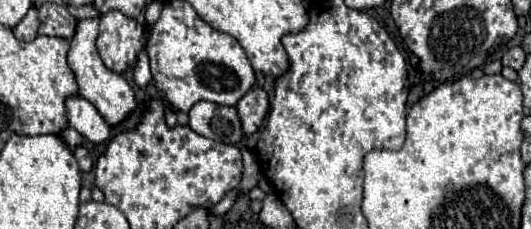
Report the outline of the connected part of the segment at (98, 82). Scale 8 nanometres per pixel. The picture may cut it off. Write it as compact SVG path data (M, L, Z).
M82 19L82 21L78 21L76 33L70 39L68 65L70 65L70 69L76 75L76 81L78 81L78 87L80 87L80 95L84 99L88 99L96 107L96 111L102 115L102 119L110 127L116 127L118 123L122 123L124 119L130 117L130 113L138 107L138 103L136 103L134 91L130 89L128 81L120 73L110 71L102 63L102 59L100 59L100 55L96 51L96 45L94 45L96 37L98 37L98 19Z

